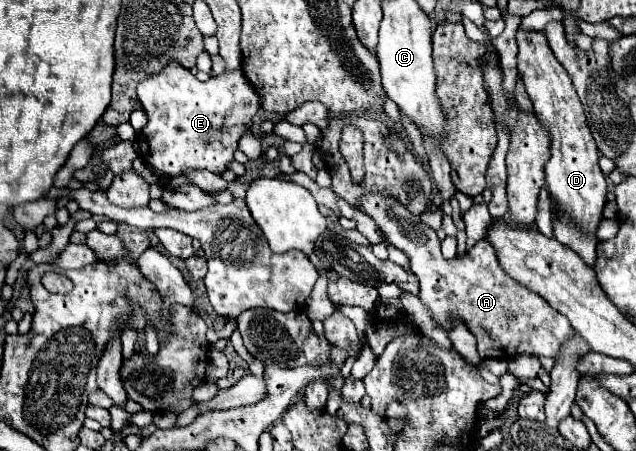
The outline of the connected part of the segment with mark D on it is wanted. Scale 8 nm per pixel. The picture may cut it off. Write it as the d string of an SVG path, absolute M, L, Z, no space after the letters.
M518 28L516 42L518 42L518 72L526 84L526 92L534 104L534 112L536 112L538 120L550 132L550 154L552 156L546 164L546 184L548 184L548 190L550 190L554 202L558 204L558 214L554 216L554 236L560 244L572 248L588 266L594 266L596 244L598 244L596 228L602 220L602 208L606 204L606 180L604 180L604 174L598 166L600 152L598 152L596 142L590 134L586 114L582 110L582 104L578 100L576 90L572 86L572 80L570 80L568 72L560 66L556 56L552 54L544 32L526 32L526 30Z

